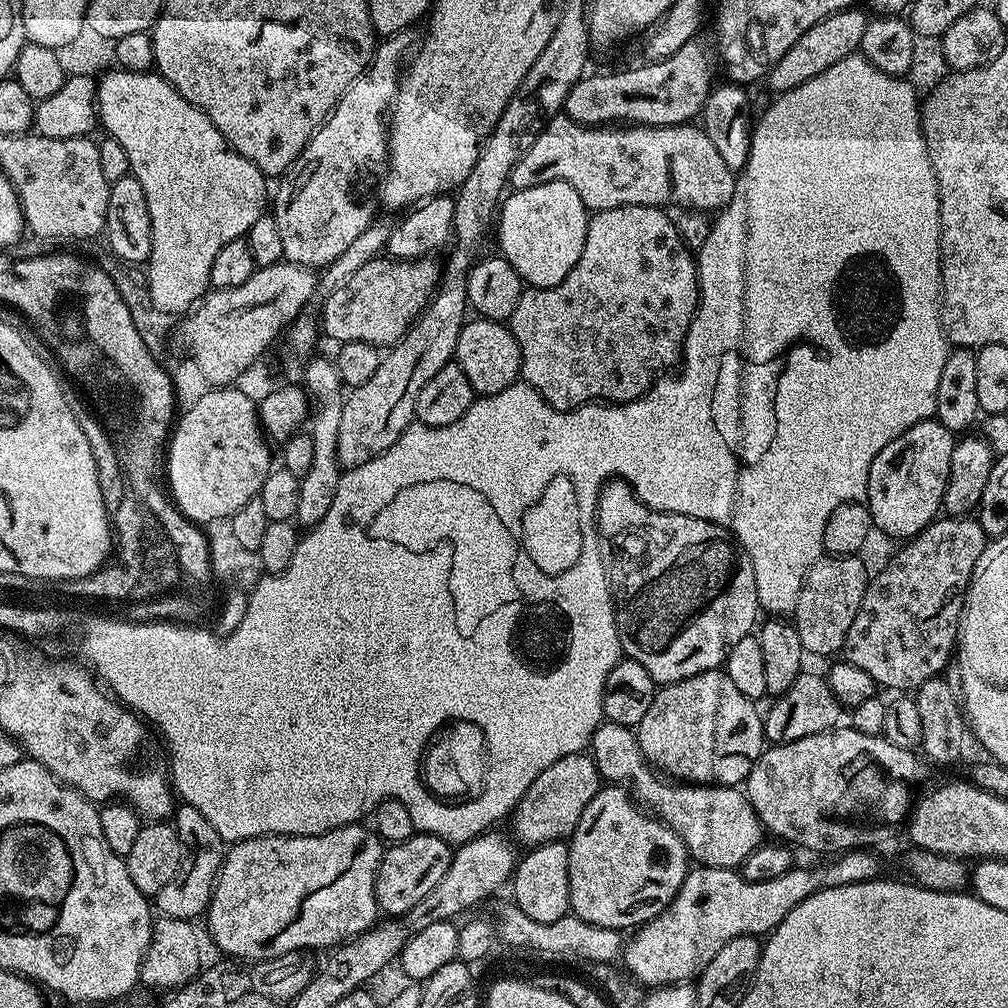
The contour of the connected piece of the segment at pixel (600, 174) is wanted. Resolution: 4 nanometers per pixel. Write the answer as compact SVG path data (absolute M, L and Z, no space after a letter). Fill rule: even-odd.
M561 114L534 138L534 146L524 150L507 183L518 189L565 181L574 187L585 208L592 212L626 205L680 206L682 210L702 207L716 212L733 200L736 177L703 127L691 123L591 126L577 124Z

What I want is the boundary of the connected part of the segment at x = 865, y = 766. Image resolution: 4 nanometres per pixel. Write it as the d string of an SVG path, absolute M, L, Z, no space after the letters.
M837 726L828 732L810 734L794 742L765 747L742 788L761 825L776 835L773 837L788 842L793 836L802 847L812 852L843 854L864 850L890 839L892 824L905 819L906 808L904 812L900 804L908 800L908 787L924 776L925 761L916 754L913 749L894 746L894 742L887 740L883 734L871 736L850 726Z

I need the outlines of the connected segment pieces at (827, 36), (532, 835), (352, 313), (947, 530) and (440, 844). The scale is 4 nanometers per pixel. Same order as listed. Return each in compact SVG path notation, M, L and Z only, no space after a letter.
M859 7L848 8L845 12L836 12L822 22L810 26L810 30L806 30L806 34L802 34L802 38L798 38L798 42L794 42L790 50L786 50L783 58L767 69L766 81L773 88L773 93L794 90L802 86L802 82L810 82L810 78L818 78L818 74L830 70L834 62L842 62L842 58L853 55L860 47L862 34L869 21L869 17L863 14L865 15Z
M587 751L566 754L566 758L558 758L554 766L546 766L546 770L542 770L542 774L538 774L538 778L530 782L526 794L522 794L522 798L512 809L511 835L521 845L528 844L524 846L549 844L552 840L567 841L578 826L578 818L582 818L582 810L590 806L590 798L594 798L594 794L598 794L601 787L600 771Z
M377 258L366 262L366 266L346 282L346 286L338 286L323 297L323 335L325 332L335 342L366 342L381 350L398 343L424 311L440 283L441 269L434 261L432 258Z
M971 515L937 518L917 536L911 537L901 547L905 548L877 576L875 573L869 579L868 588L858 606L858 614L854 614L854 622L850 622L842 649L843 655L848 655L845 656L847 663L858 666L858 670L866 670L866 674L870 674L870 678L874 678L881 689L915 690L922 686L922 682L937 679L943 673L940 671L947 666L948 659L951 656L953 659L957 651L964 598L968 595L974 566L989 539L979 519Z
M428 832L406 838L401 844L391 845L385 851L376 871L377 909L392 918L408 912L410 906L426 898L428 891L438 886L442 874L446 874L446 866L450 866L453 851L453 845Z

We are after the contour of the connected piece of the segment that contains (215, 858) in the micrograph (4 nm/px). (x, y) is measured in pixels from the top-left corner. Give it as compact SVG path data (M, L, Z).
M181 803L175 809L174 827L184 848L184 859L180 862L178 874L170 878L162 890L158 890L154 897L154 908L160 916L195 921L196 916L203 917L207 913L216 875L224 861L226 841L218 834L218 830L214 830L214 826L210 826L210 821L189 804Z

